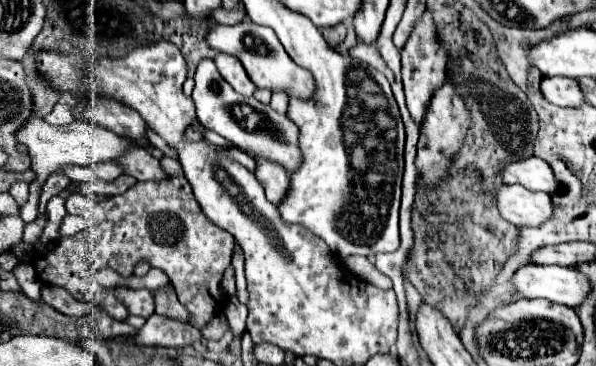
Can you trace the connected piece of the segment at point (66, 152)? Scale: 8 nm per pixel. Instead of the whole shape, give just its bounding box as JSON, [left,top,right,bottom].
[16,115,150,181]

